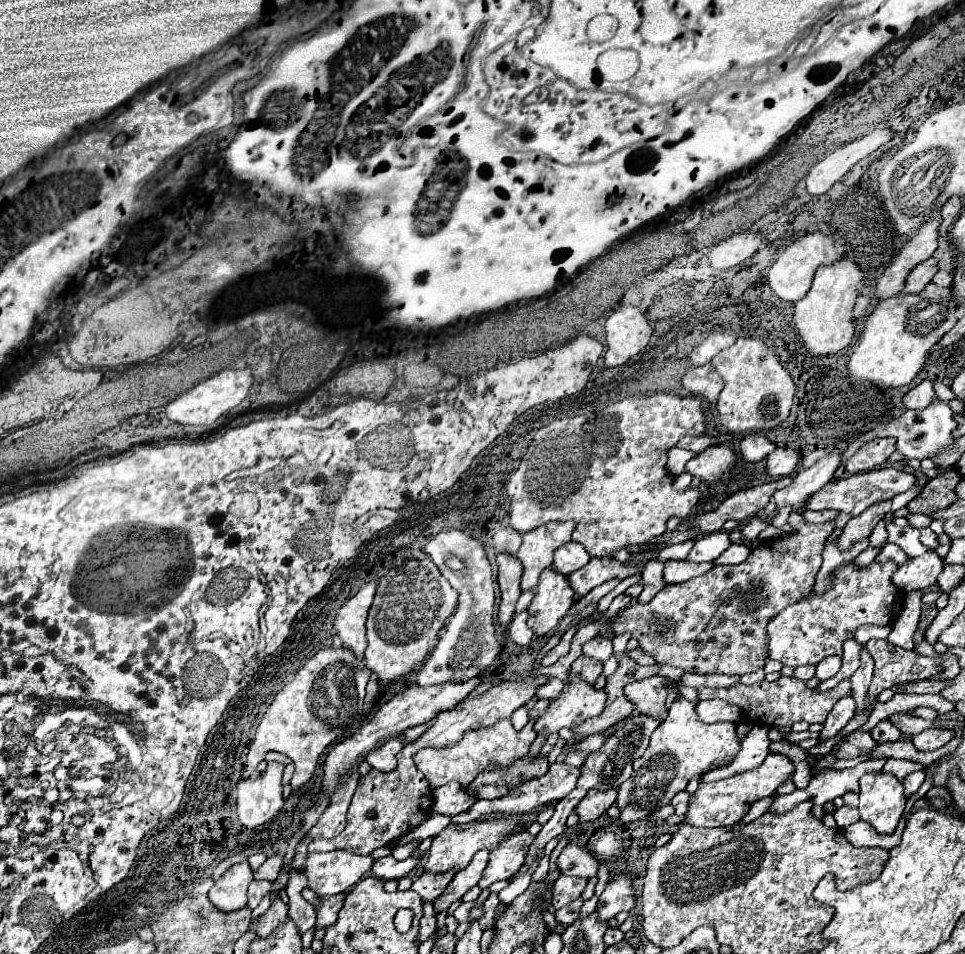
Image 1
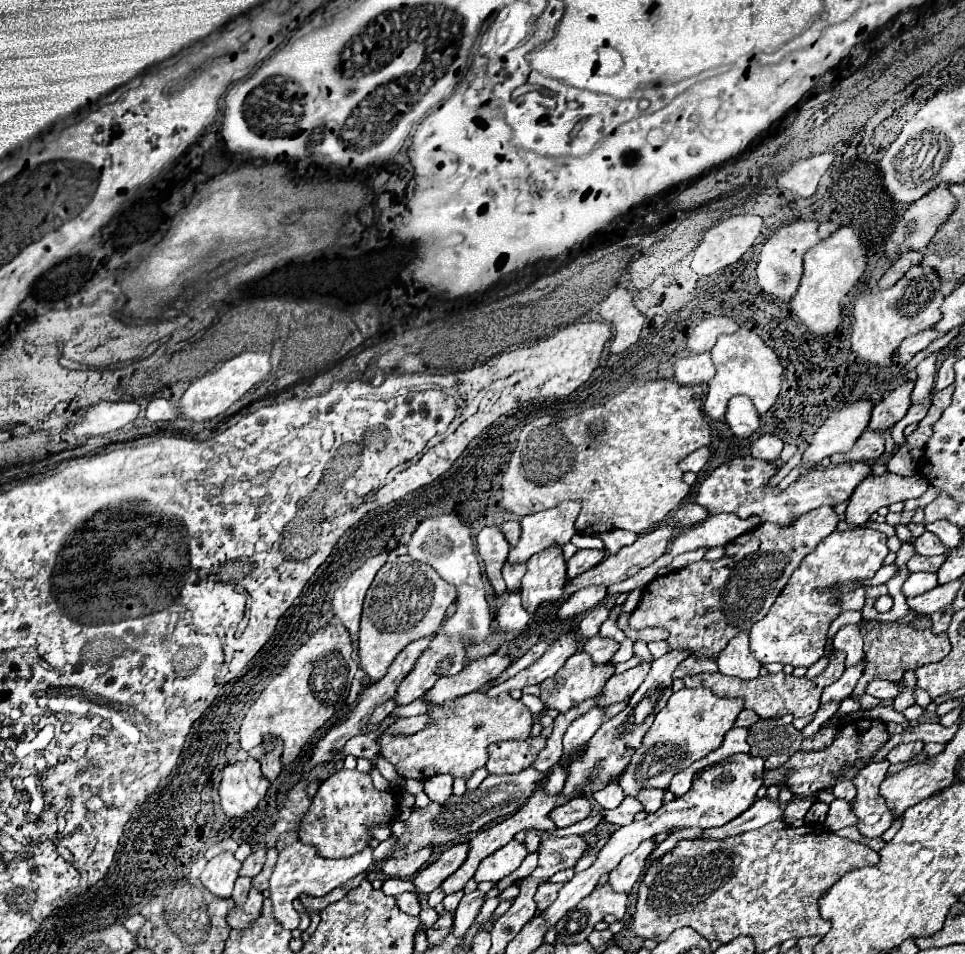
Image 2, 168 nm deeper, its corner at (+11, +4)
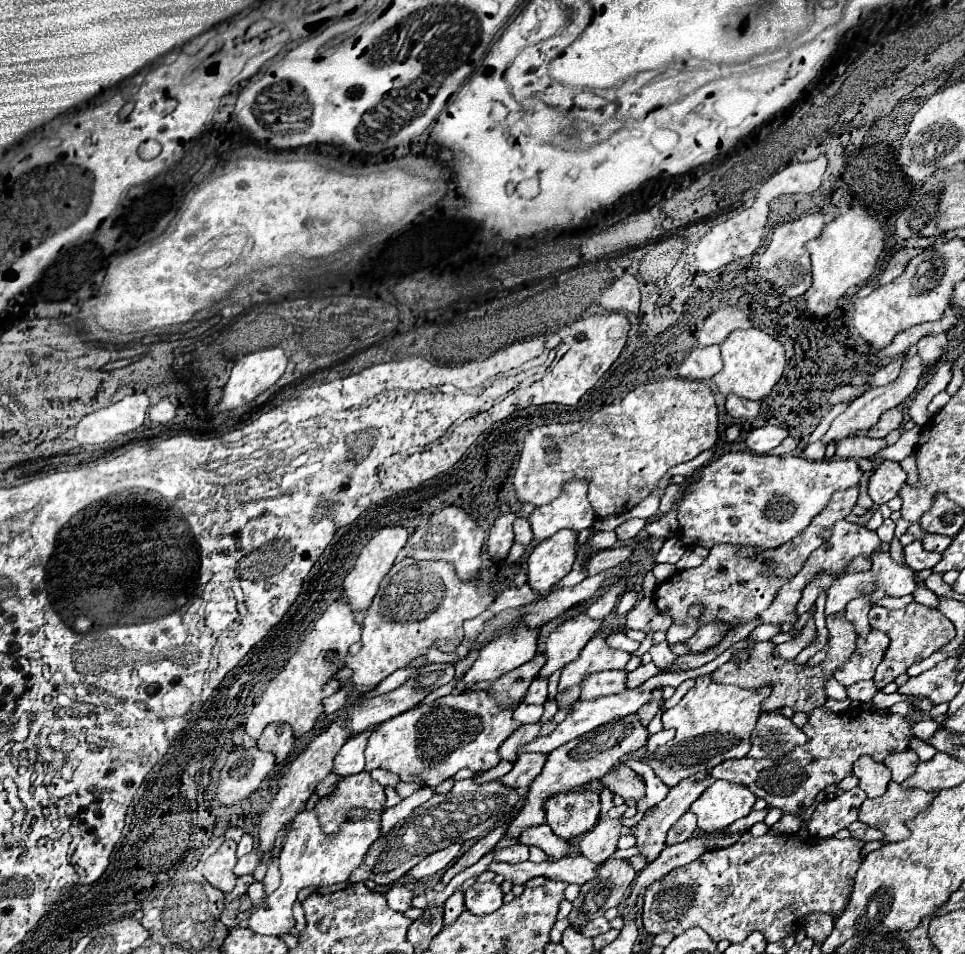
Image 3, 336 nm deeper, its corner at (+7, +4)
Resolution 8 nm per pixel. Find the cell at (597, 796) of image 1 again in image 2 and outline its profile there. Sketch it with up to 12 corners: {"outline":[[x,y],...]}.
{"outline":[[577,796],[549,812],[557,828],[591,814],[587,798]]}

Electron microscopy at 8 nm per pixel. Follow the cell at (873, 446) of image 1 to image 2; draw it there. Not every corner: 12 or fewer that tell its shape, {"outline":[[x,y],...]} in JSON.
{"outline":[[865,430],[849,452],[831,456],[833,464],[867,462],[885,452],[879,432]]}

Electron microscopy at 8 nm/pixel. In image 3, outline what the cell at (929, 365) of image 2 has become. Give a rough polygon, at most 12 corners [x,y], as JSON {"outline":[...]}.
{"outline":[[945,334],[925,336],[917,344],[925,368],[933,368],[947,346]]}

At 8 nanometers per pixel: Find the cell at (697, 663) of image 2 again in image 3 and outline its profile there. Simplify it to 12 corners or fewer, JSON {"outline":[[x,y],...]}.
{"outline":[[667,642],[651,646],[649,654],[659,670],[675,662]]}

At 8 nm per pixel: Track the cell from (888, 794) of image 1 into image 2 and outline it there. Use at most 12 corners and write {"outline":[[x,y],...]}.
{"outline":[[871,762],[855,778],[853,812],[863,836],[881,836],[891,812],[879,796],[889,762]]}

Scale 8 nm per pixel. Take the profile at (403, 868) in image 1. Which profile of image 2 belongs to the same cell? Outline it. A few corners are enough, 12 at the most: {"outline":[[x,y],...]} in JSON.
{"outline":[[433,850],[393,856],[381,872],[393,878],[409,878],[429,862]]}

